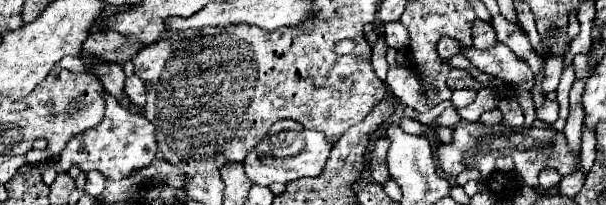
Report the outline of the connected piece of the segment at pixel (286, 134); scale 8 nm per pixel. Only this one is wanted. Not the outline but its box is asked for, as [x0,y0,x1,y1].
[242,119,332,185]

